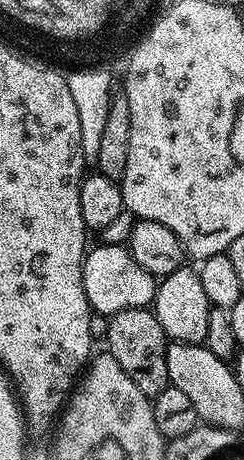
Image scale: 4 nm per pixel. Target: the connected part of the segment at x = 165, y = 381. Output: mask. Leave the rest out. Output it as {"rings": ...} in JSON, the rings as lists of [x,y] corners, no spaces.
{"rings":[[[151,308],[126,309],[111,314],[108,321],[107,352],[114,359],[130,379],[134,379],[138,391],[142,391],[150,399],[155,399],[170,384],[166,371],[166,351],[170,338],[164,333],[162,323],[158,323],[155,312]]]}

